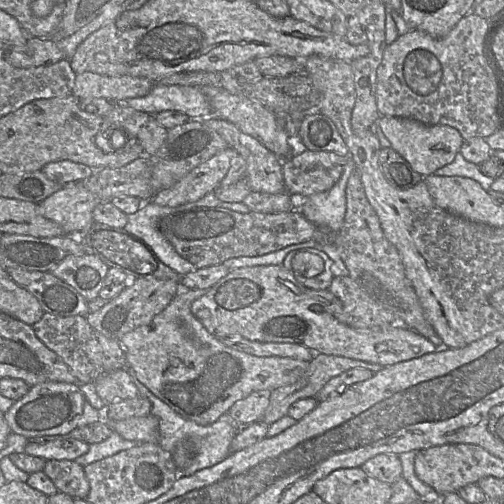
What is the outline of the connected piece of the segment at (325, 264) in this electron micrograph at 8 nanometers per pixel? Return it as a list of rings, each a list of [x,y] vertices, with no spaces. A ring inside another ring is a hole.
[[[307,247],[289,252],[282,266],[303,286],[325,290],[333,279],[331,264],[332,261],[323,251]]]

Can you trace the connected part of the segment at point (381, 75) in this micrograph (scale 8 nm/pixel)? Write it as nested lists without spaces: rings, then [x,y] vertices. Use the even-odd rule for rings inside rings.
[[[476,14],[463,17],[455,27],[443,38],[435,39],[421,30],[410,30],[405,35],[399,36],[393,43],[386,46],[383,58],[376,73],[376,105],[380,116],[390,116],[406,119],[414,119],[425,125],[446,125],[459,131],[464,140],[473,137],[487,138],[503,126],[499,114],[500,101],[499,84],[484,56],[484,42],[487,28],[491,20],[484,19]]]

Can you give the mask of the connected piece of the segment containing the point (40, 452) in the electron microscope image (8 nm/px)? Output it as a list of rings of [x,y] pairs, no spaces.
[[[76,439],[58,440],[44,445],[29,443],[26,445],[25,454],[40,457],[44,460],[70,460],[86,454],[89,444]]]

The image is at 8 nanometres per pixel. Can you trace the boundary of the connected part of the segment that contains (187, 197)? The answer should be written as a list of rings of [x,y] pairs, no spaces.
[[[231,147],[218,152],[207,161],[199,164],[197,167],[188,172],[172,187],[156,192],[151,201],[161,206],[177,207],[182,204],[199,200],[207,193],[213,192],[219,186],[221,180],[225,177],[229,170],[231,160],[237,154],[238,153]]]

